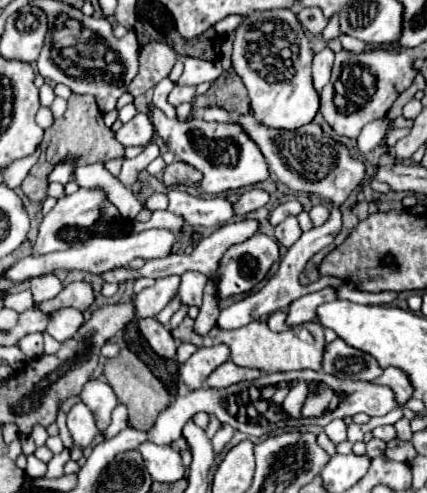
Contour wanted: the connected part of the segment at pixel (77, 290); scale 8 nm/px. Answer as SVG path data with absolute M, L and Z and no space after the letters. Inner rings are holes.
M76 281L76 283L66 285L54 299L38 305L38 309L42 313L48 313L48 315L52 315L54 311L64 309L64 307L74 307L78 311L86 311L94 303L94 297L96 297L96 293L94 293L90 283Z

